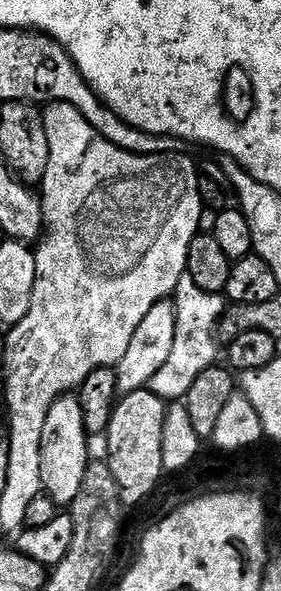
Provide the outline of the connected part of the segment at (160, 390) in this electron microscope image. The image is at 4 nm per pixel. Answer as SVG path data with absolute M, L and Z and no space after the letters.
M187 274L178 282L174 303L176 305L174 347L170 350L170 358L166 358L162 370L154 374L147 387L149 392L158 394L158 398L166 402L183 401L188 395L190 386L194 386L194 378L198 378L202 370L213 367L217 363L218 325L226 311L226 300L223 295L202 290L194 283L194 278L190 278Z

